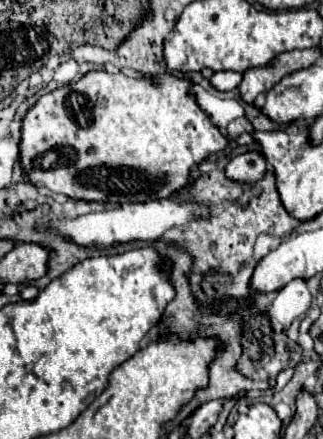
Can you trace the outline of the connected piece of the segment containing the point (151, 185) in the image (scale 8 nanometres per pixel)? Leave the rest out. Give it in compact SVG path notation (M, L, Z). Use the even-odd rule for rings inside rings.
M88 71L74 83L66 83L46 95L42 95L24 115L22 119L22 135L20 135L20 165L24 171L24 179L36 187L46 187L50 189L52 195L66 195L74 201L96 201L96 203L106 203L112 199L112 205L118 203L138 203L146 199L166 199L172 193L184 189L190 179L190 169L204 161L206 157L222 151L226 147L226 137L220 133L218 127L212 125L208 115L198 107L196 99L190 95L190 81L178 79L174 75L160 75L156 83L144 81L144 79L132 79L126 77L124 73L106 73L106 71Z

